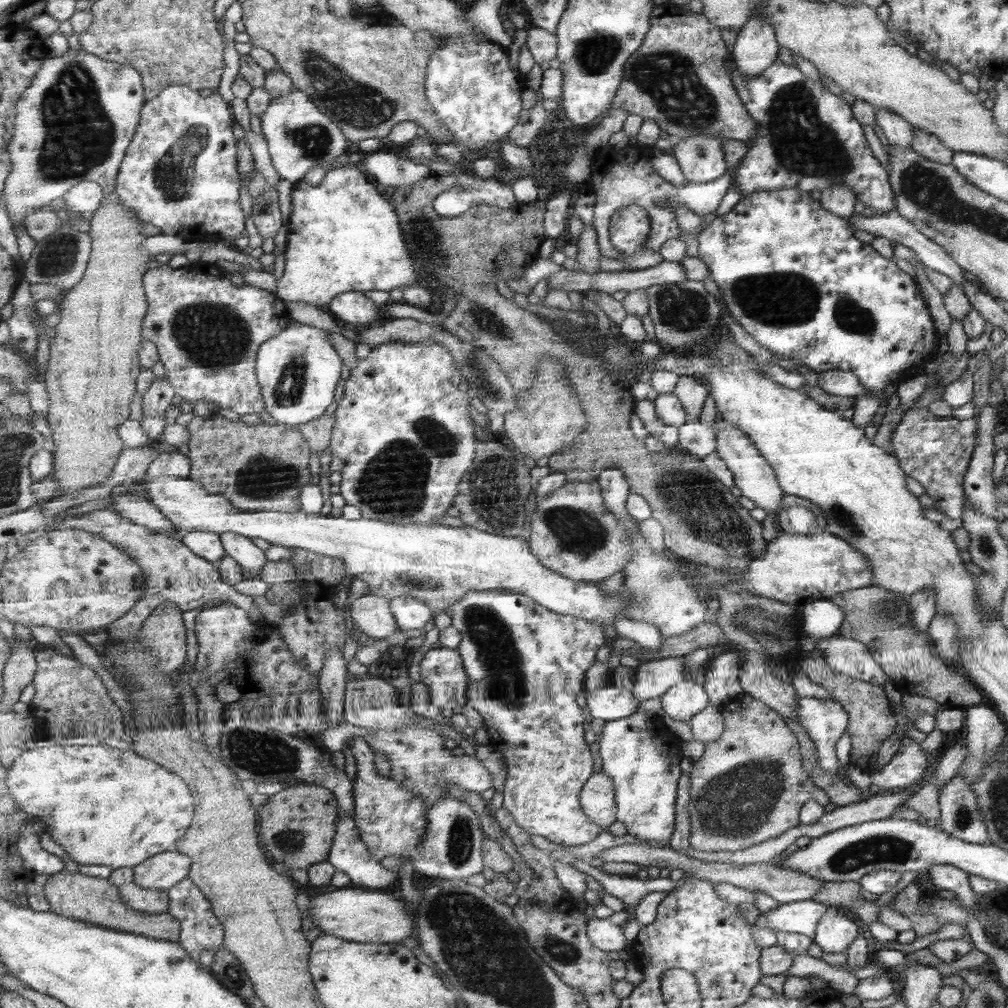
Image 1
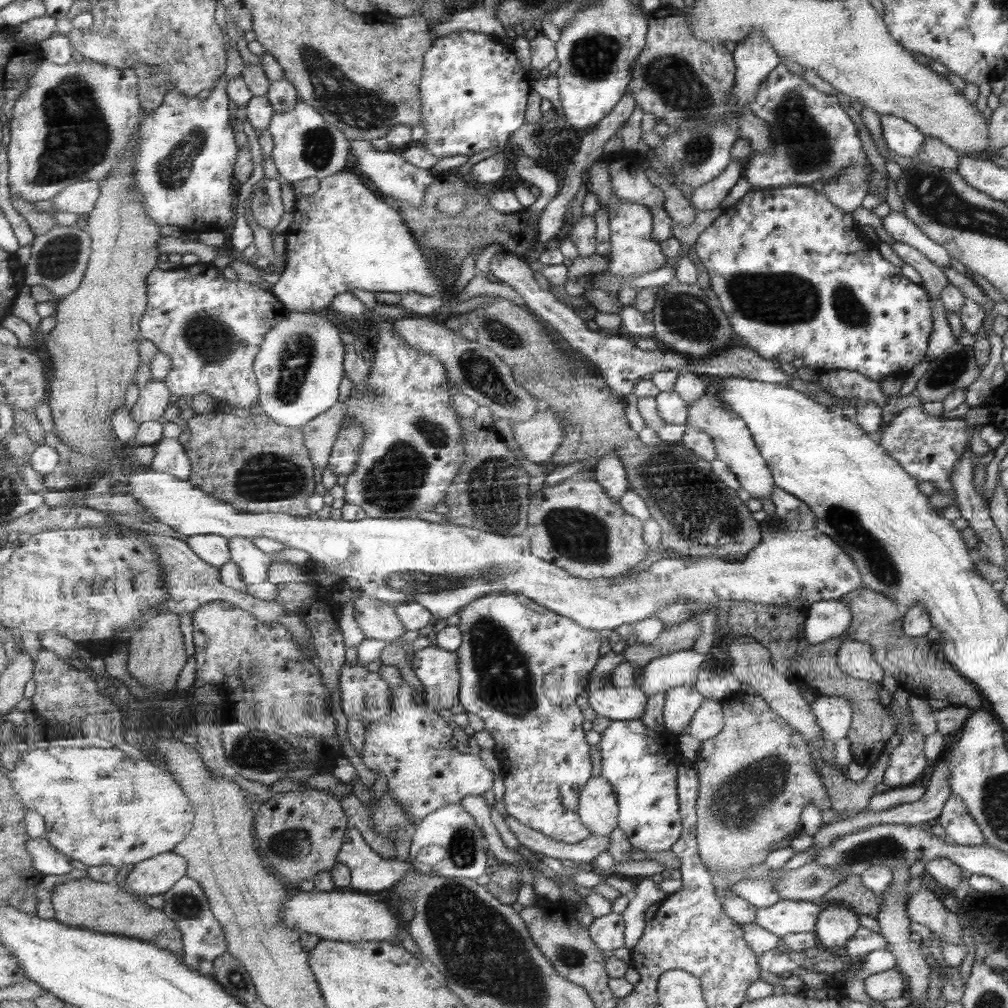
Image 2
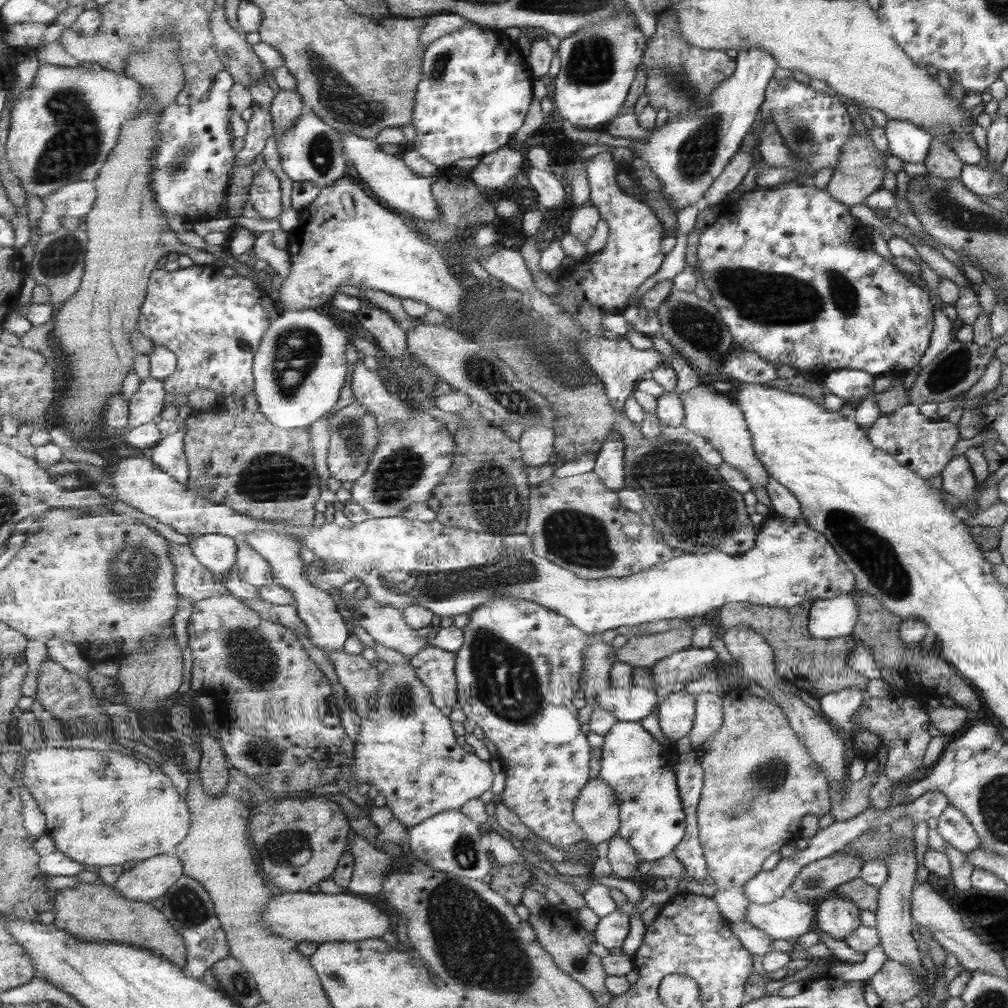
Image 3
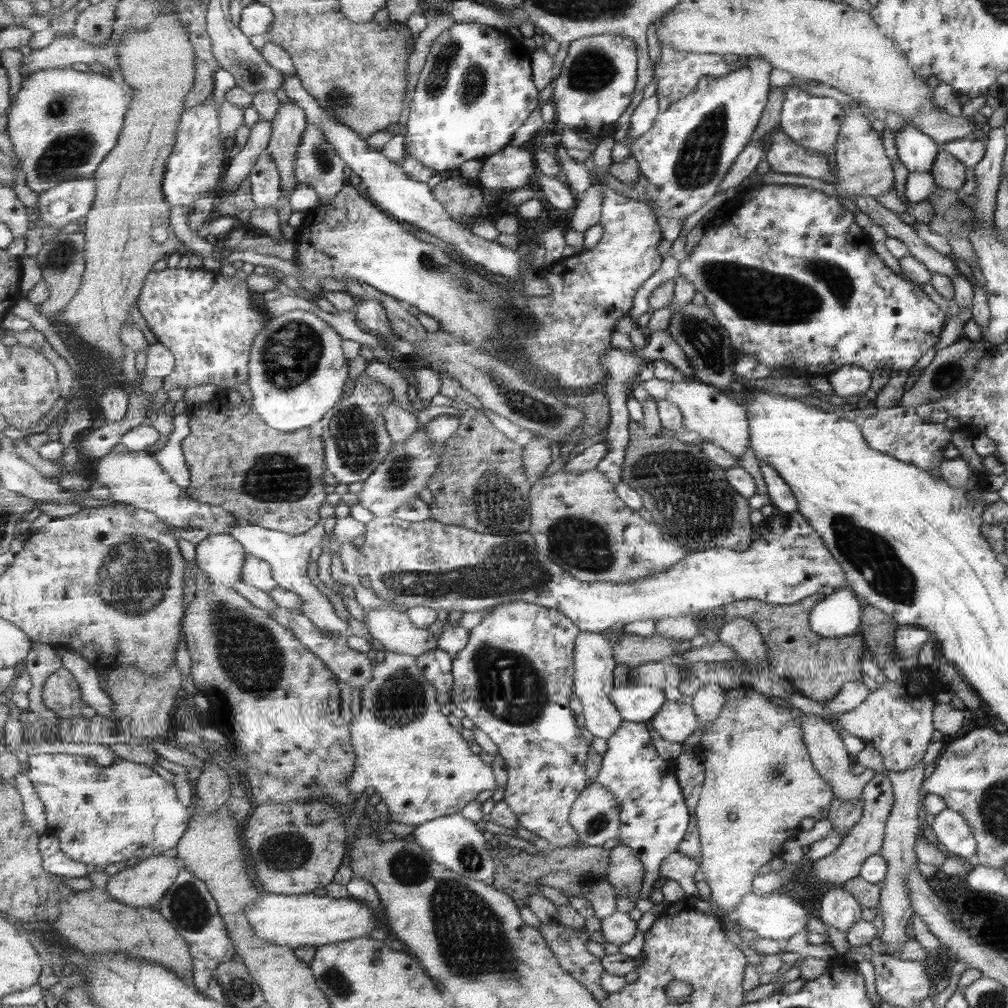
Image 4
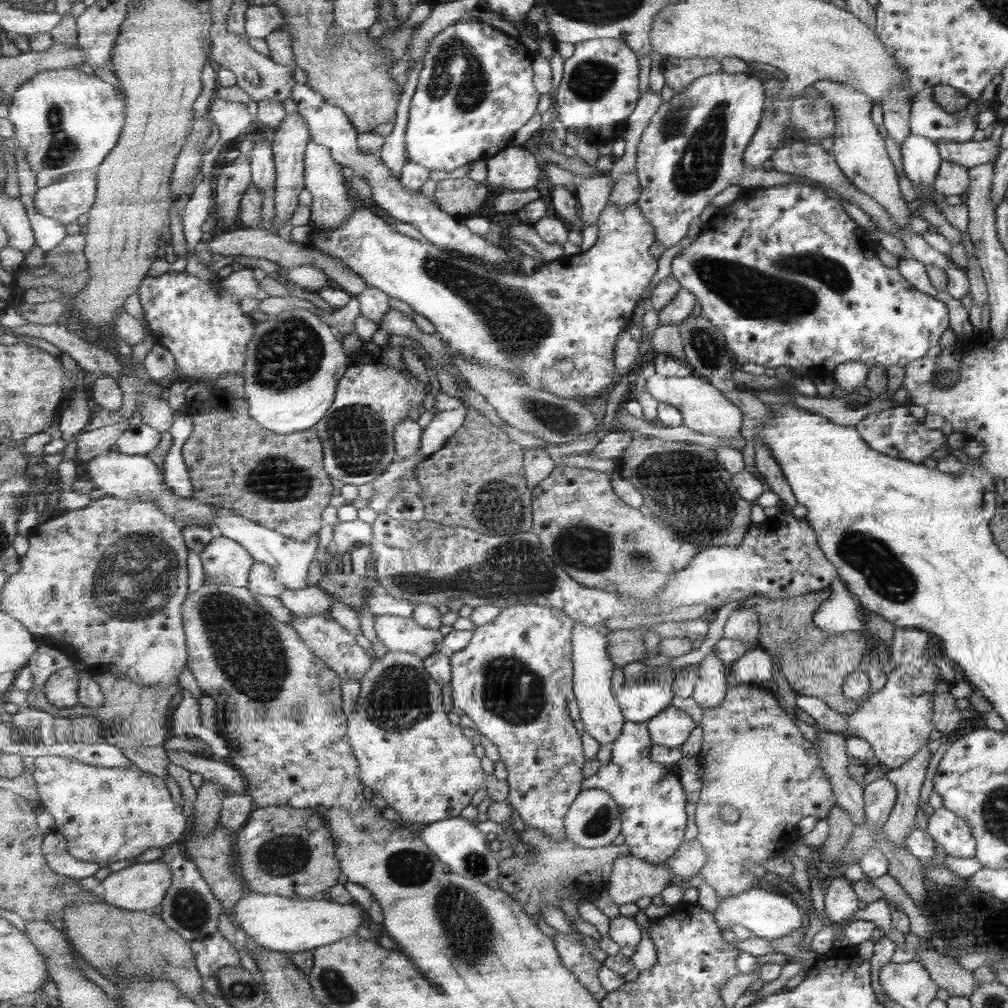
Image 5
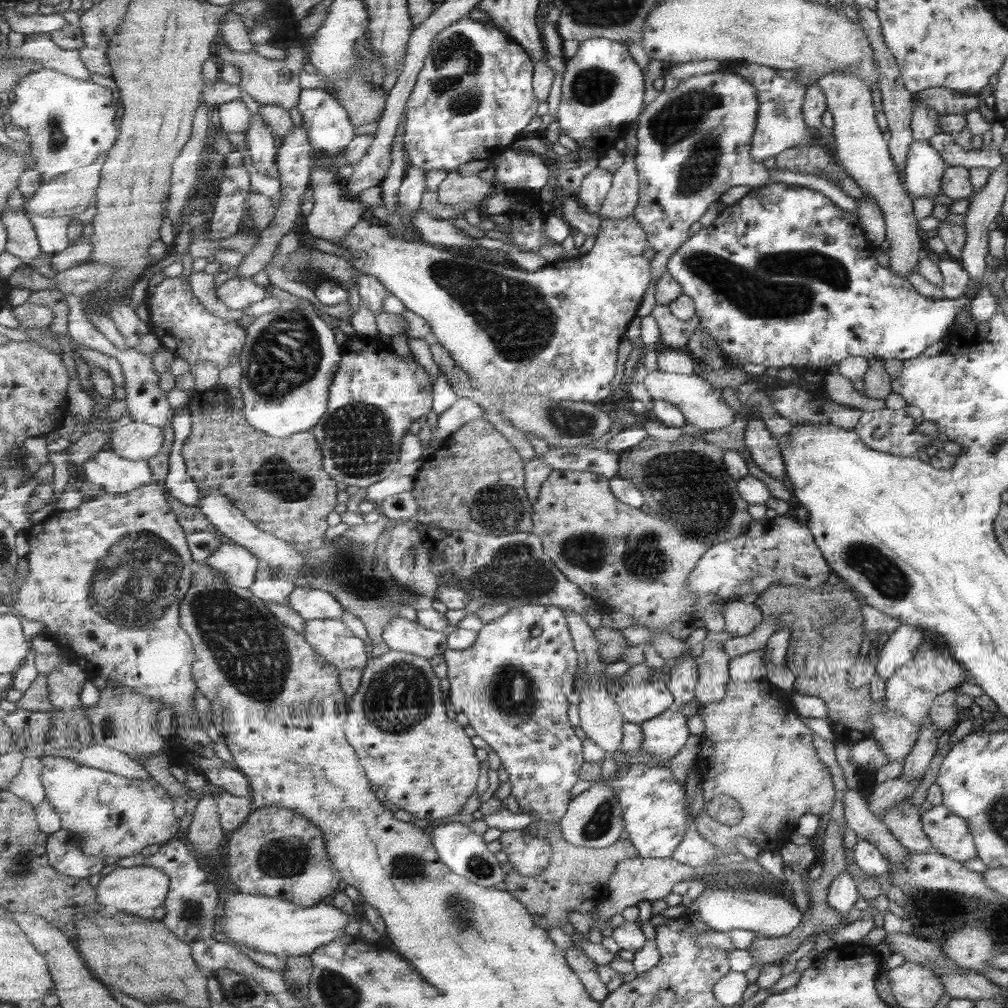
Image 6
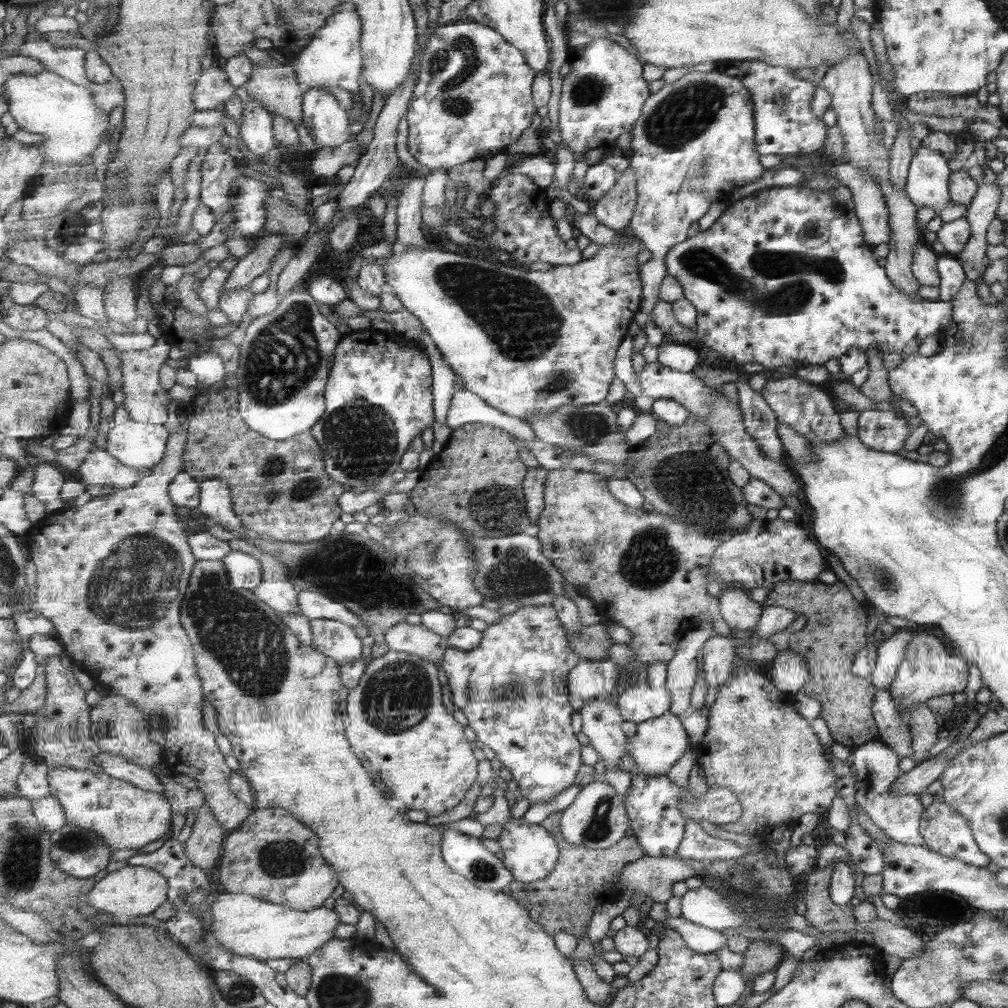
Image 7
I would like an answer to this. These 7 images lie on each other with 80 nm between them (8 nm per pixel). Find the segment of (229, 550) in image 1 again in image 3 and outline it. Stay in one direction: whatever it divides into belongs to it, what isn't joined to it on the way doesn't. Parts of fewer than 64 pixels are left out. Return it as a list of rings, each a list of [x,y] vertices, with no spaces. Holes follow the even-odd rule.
[[[243,539],[238,543],[237,567],[242,579],[257,588],[275,582],[271,563]]]

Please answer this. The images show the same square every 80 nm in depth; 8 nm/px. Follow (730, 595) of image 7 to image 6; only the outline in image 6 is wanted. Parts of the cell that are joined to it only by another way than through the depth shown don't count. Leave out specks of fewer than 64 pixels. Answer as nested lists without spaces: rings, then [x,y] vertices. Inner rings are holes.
[[[729,599],[721,603],[720,609],[725,622],[724,631],[736,638],[754,632],[763,621],[759,608],[753,604],[744,604],[737,599]]]

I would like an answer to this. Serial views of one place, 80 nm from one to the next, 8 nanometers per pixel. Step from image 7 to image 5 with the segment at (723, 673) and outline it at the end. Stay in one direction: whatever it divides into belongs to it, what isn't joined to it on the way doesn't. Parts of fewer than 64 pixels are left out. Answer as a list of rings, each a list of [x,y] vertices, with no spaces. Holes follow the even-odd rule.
[[[709,653],[697,665],[697,671],[697,682],[692,690],[695,704],[700,709],[719,706],[728,686],[723,676],[722,662]]]

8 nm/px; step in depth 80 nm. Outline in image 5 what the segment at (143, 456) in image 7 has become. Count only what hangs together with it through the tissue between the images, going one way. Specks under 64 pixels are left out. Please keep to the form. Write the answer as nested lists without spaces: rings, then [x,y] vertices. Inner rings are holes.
[[[137,420],[123,432],[117,446],[119,452],[123,454],[146,455],[155,450],[159,442],[161,442],[161,431]]]

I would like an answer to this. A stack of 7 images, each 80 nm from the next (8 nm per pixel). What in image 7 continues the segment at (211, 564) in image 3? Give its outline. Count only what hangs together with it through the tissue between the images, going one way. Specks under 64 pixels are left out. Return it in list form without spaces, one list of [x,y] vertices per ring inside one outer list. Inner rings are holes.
[[[230,550],[222,559],[235,588],[255,590],[262,584],[261,561],[241,550]]]

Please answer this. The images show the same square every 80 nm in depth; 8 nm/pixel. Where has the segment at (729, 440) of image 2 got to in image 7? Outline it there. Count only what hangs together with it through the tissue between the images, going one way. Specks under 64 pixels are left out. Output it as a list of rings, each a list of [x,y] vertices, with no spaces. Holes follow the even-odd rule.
[[[659,360],[654,363],[647,364],[647,367],[641,371],[638,376],[643,395],[652,397],[654,400],[671,399],[688,412],[688,415],[696,416],[699,419],[706,416],[706,412],[710,412],[711,405],[711,387],[705,386],[705,382],[701,382],[693,373],[681,373],[665,367]]]

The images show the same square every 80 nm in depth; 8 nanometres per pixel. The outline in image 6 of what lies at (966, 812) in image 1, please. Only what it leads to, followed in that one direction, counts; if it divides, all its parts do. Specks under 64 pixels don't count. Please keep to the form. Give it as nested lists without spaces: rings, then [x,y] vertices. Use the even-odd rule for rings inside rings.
[[[942,804],[933,806],[920,818],[922,832],[931,842],[931,850],[957,863],[973,860],[978,854],[966,820],[951,813]]]

